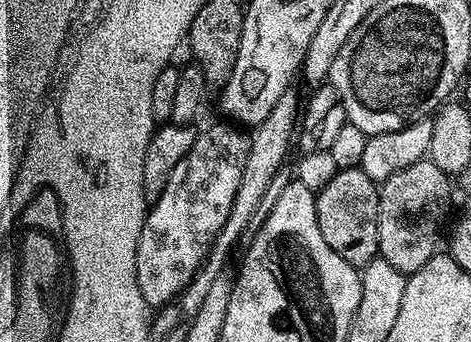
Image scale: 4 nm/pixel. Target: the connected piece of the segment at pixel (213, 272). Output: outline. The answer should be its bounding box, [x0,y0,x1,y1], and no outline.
[187,89,302,301]

